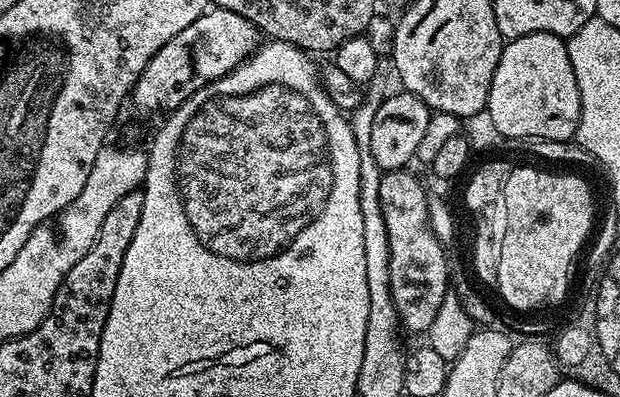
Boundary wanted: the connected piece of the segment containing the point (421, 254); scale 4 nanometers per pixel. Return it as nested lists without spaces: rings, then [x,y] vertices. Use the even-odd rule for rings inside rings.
[[[411,169],[385,170],[380,175],[380,203],[390,240],[390,292],[401,327],[412,334],[423,335],[434,324],[442,300],[450,294],[450,269],[444,255],[445,243],[432,231],[428,221],[429,193],[411,174]]]

